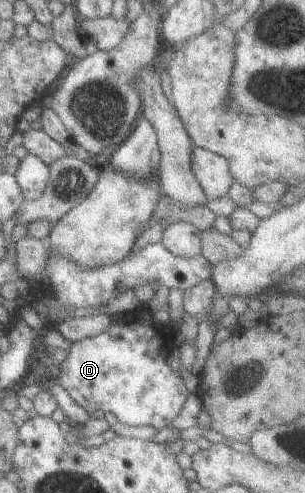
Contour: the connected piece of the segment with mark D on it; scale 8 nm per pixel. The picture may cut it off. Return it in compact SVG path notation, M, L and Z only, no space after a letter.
M114 316L112 325L102 333L74 341L68 347L66 359L51 371L51 376L76 405L88 411L88 415L93 411L110 412L122 424L163 429L176 417L190 395L183 383L184 375L181 371L172 371L165 361L167 356L175 354L172 339L175 331L174 324L161 325L154 321L150 327L144 327L138 321L126 323L122 316Z

